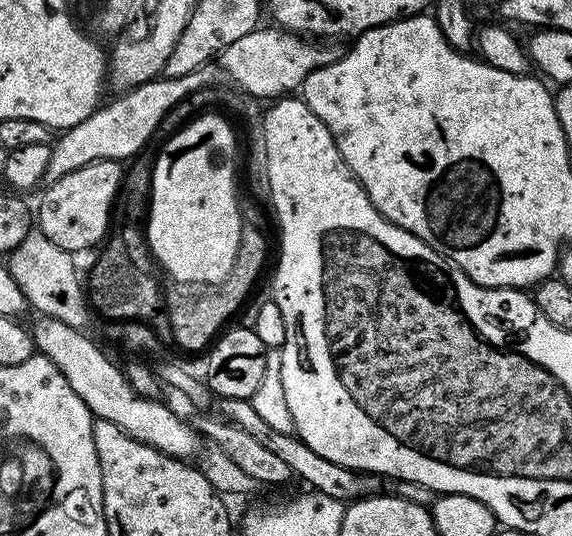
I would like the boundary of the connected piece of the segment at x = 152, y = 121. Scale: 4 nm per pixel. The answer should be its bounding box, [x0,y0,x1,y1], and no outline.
[44,62,221,184]

